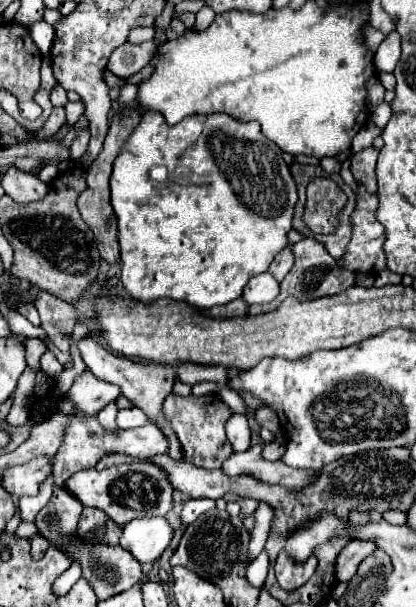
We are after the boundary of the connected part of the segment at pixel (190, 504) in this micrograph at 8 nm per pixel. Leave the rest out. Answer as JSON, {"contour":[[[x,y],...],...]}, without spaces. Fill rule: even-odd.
{"contour":[[[207,497],[189,499],[189,501],[183,505],[181,513],[179,513],[181,527],[191,525],[191,523],[201,515],[201,513],[205,513],[205,511],[209,511],[209,509],[213,509],[213,507],[215,507],[215,501],[213,501],[213,499],[207,499]]]}

